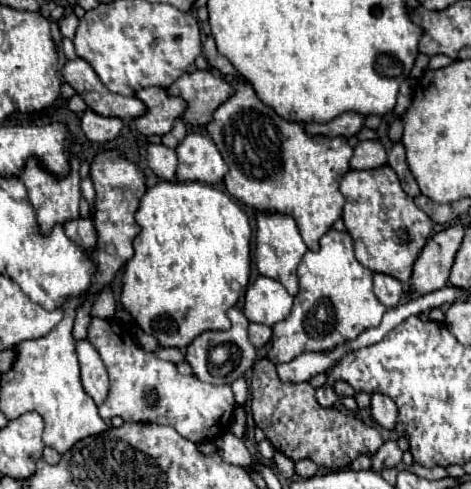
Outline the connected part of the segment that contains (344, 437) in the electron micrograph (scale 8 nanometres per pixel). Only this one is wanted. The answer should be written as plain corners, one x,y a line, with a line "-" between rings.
267,359
253,365
251,391
251,409
257,427
265,431
271,445
273,441
277,441
279,451
293,461
311,459
319,467
337,471
349,465
361,453
373,455
383,445
381,433
375,427
363,423
353,413
343,413
335,407
319,407
319,403
315,401
315,389
309,383
283,383
277,377
275,365

